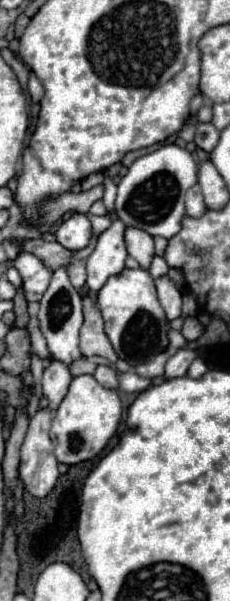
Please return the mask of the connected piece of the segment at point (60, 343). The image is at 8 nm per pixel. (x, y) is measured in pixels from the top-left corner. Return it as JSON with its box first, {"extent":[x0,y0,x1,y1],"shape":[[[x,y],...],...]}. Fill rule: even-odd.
{"extent":[39,264,83,364],"shape":[[[67,264],[55,270],[53,280],[51,280],[47,292],[41,298],[39,324],[41,324],[41,332],[43,332],[45,340],[47,340],[47,346],[51,350],[51,356],[55,360],[61,360],[65,364],[71,364],[73,360],[81,358],[81,350],[79,350],[79,330],[83,326],[83,298],[73,288],[73,284],[69,280]]]}

